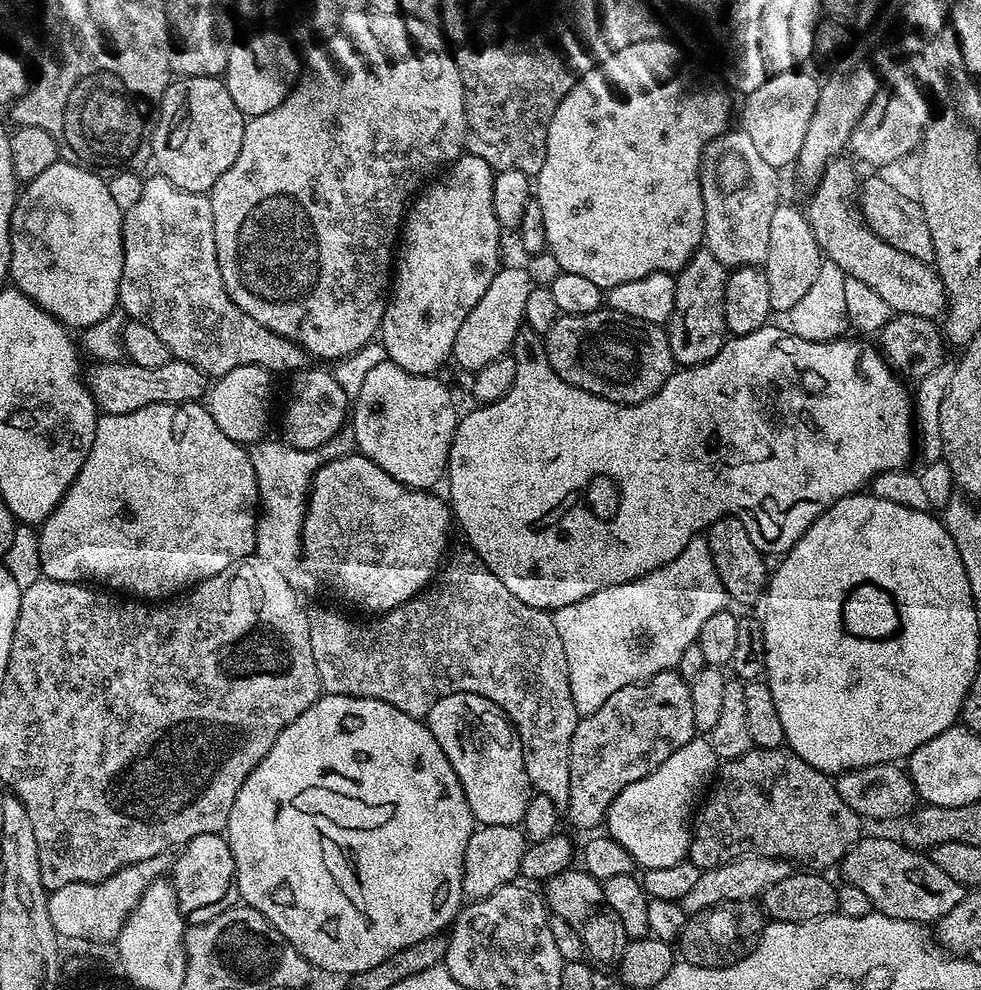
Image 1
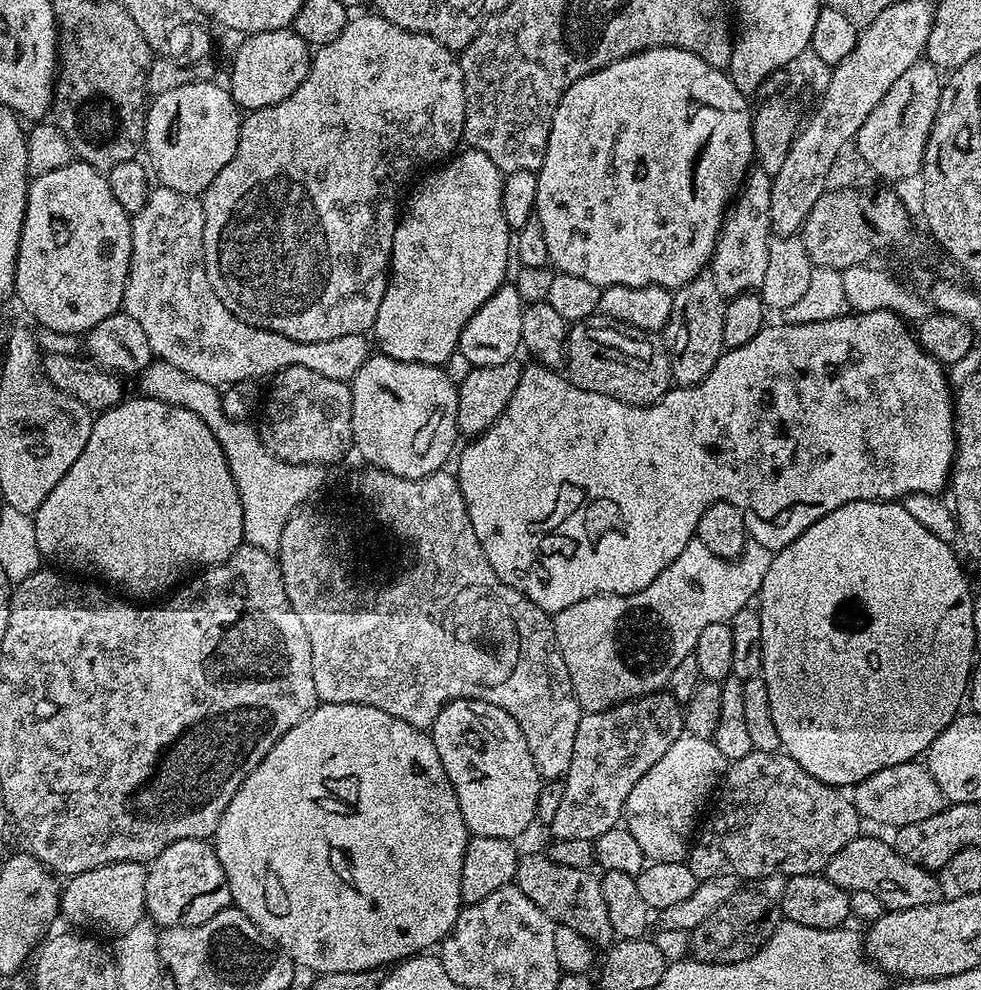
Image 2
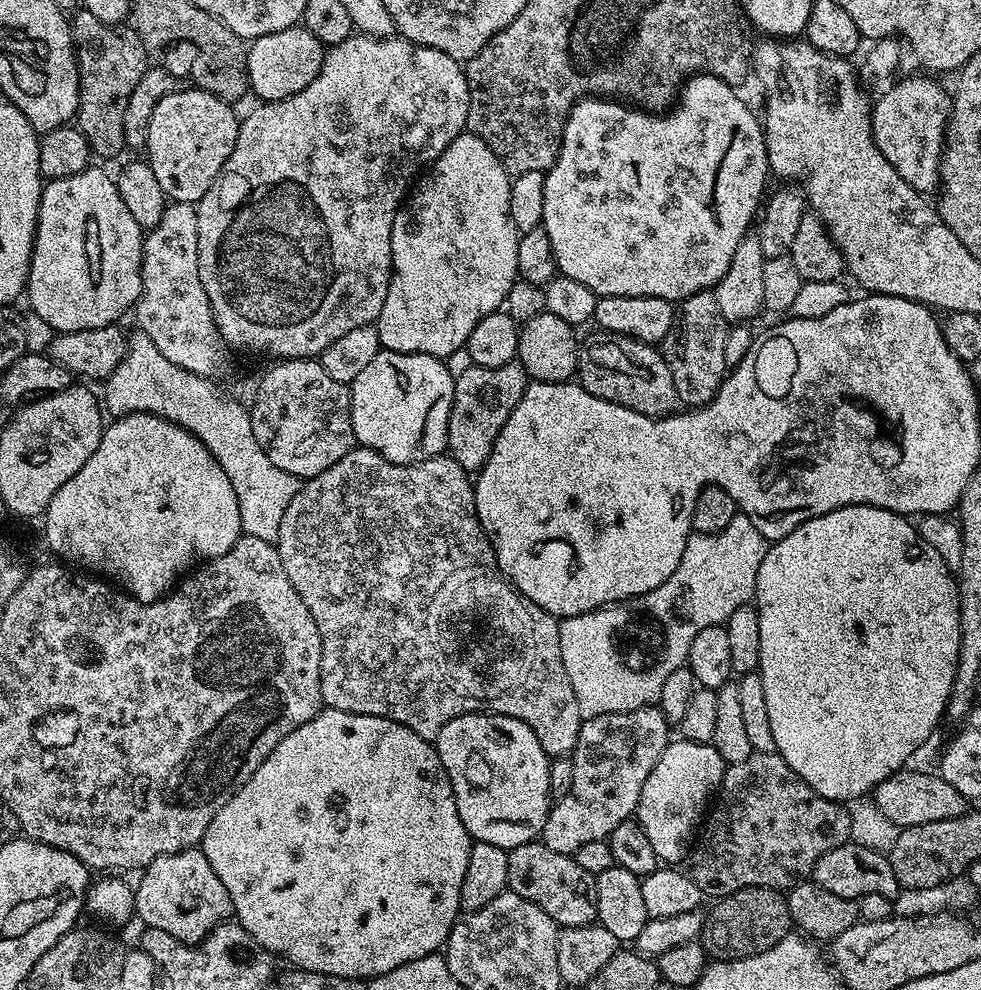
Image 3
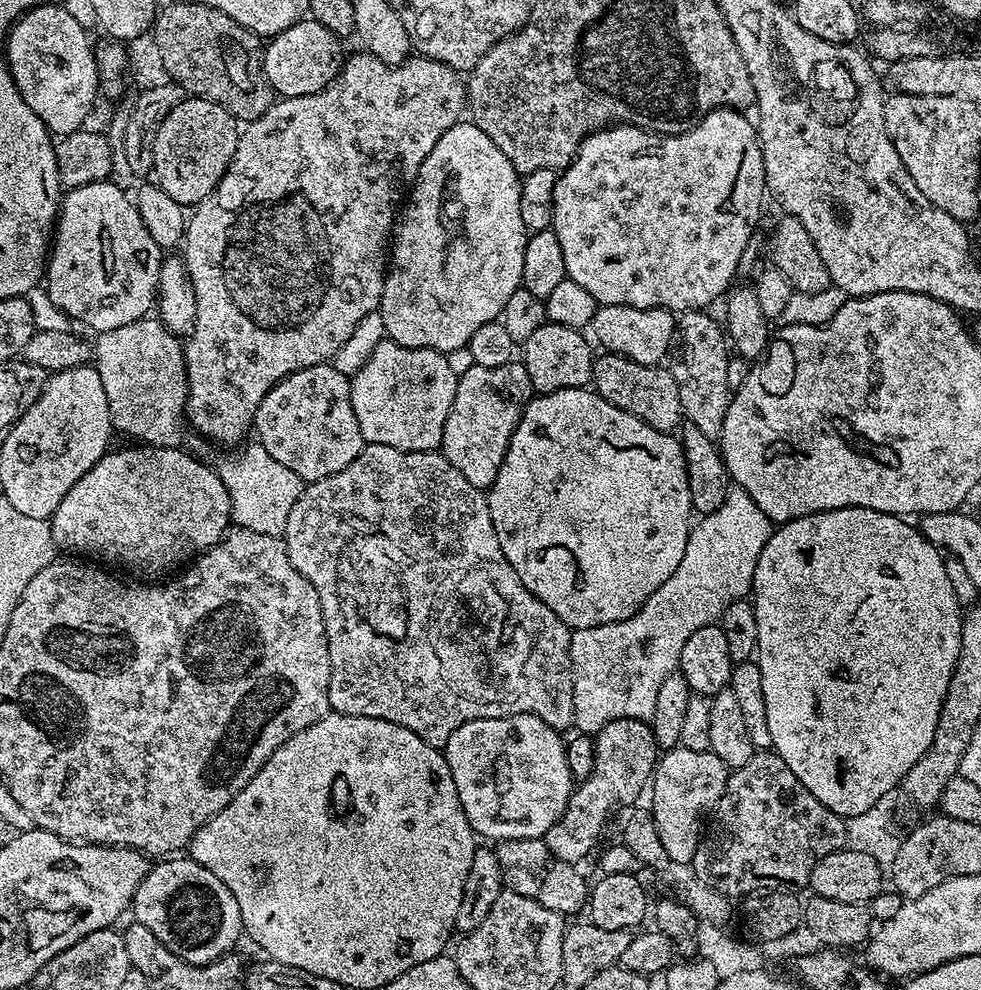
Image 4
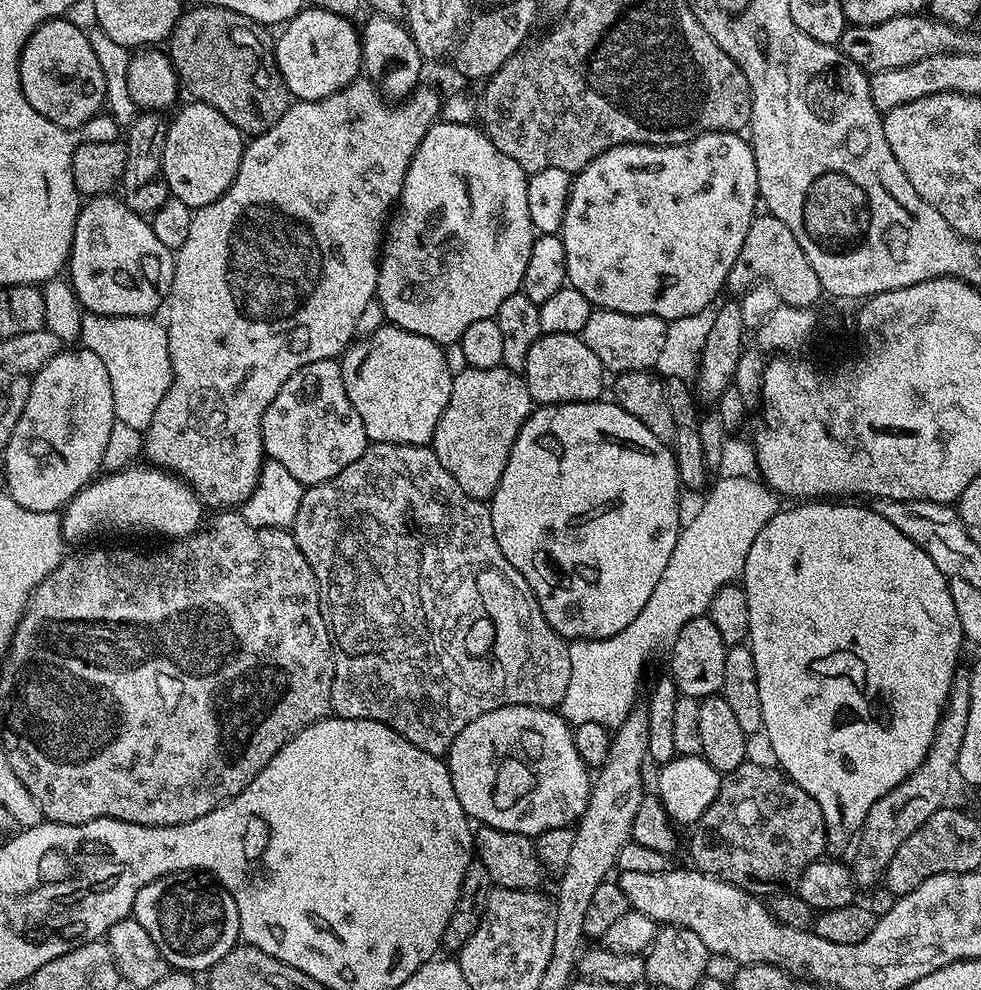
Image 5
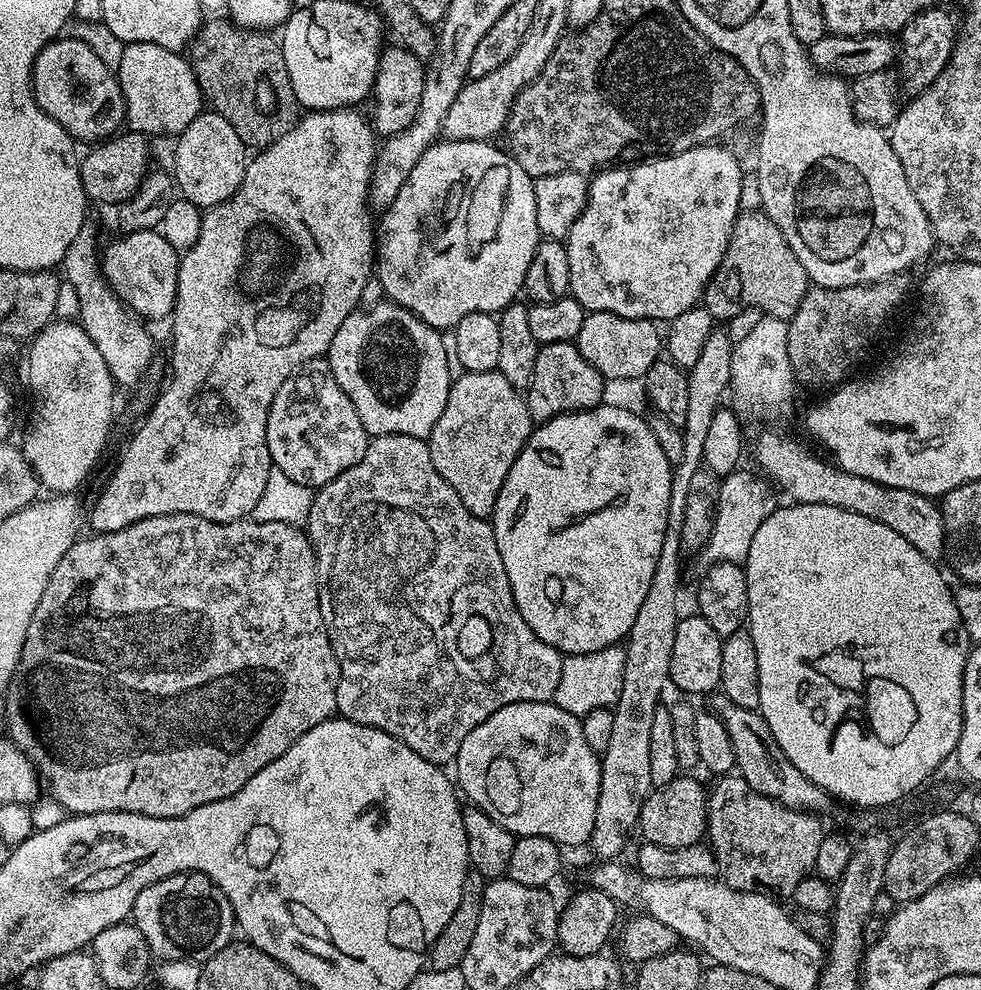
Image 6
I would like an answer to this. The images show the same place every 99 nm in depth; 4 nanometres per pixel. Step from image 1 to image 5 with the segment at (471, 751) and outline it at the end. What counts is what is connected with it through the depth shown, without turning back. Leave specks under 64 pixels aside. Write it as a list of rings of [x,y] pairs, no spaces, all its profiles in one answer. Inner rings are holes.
[[[504,704],[498,710],[490,710],[490,714],[482,714],[478,718],[474,718],[474,722],[470,722],[458,734],[458,738],[454,738],[446,757],[446,763],[450,770],[450,778],[454,782],[454,794],[458,794],[458,802],[462,802],[462,810],[465,814],[473,821],[480,820],[476,822],[496,828],[499,832],[517,832],[523,836],[535,838],[546,830],[558,830],[575,825],[586,810],[588,796],[592,793],[590,769],[584,765],[582,758],[578,758],[578,749],[574,747],[572,728],[559,711],[550,708],[535,708],[525,704]]]

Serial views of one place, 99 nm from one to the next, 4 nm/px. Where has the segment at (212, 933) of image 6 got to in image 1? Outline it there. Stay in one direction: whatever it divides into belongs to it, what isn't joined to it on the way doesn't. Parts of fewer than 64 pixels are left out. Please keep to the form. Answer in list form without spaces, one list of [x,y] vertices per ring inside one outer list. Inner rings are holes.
[[[221,833],[198,834],[186,845],[179,849],[176,863],[170,869],[170,883],[176,892],[176,904],[181,913],[186,914],[189,925],[205,924],[210,922],[218,914],[222,914],[228,908],[237,903],[236,891],[236,867],[234,866],[234,854],[230,850],[227,839]]]

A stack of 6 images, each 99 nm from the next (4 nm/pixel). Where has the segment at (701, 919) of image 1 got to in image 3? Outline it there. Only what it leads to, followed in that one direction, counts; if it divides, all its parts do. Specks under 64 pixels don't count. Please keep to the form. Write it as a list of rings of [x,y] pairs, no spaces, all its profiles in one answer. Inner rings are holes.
[[[746,887],[734,894],[721,897],[706,918],[701,933],[705,951],[715,959],[744,960],[754,954],[764,953],[793,929],[787,897],[770,887]]]

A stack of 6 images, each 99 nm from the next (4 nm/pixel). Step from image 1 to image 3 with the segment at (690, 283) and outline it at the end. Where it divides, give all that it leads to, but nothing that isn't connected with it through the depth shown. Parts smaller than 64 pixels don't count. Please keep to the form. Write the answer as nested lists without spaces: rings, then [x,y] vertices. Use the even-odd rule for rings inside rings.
[[[715,291],[699,292],[675,305],[676,320],[662,342],[664,361],[670,366],[674,378],[677,401],[689,409],[701,408],[718,394],[729,366],[723,351],[730,325],[722,318]]]

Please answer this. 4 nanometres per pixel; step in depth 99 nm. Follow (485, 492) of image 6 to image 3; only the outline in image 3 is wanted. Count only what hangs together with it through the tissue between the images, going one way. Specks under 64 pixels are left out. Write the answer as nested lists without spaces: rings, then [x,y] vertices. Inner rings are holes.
[[[511,362],[502,366],[473,366],[466,370],[466,374],[455,377],[456,385],[454,386],[454,402],[450,406],[450,422],[448,423],[448,447],[447,455],[458,462],[465,472],[475,474],[479,472],[480,467],[490,458],[494,450],[494,442],[506,426],[506,418],[518,406],[526,387],[526,373],[524,368],[518,362]]]

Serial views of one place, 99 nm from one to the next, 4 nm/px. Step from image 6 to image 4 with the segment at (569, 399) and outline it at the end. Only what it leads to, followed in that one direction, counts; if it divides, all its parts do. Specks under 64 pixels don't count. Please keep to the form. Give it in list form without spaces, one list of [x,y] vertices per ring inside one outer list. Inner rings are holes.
[[[545,322],[542,326],[538,326],[538,330],[534,330],[534,334],[530,334],[530,338],[522,341],[524,348],[522,363],[526,366],[526,374],[530,374],[533,393],[543,394],[554,390],[589,387],[594,351],[592,352],[593,345],[589,337],[584,335],[583,331],[575,328]]]

